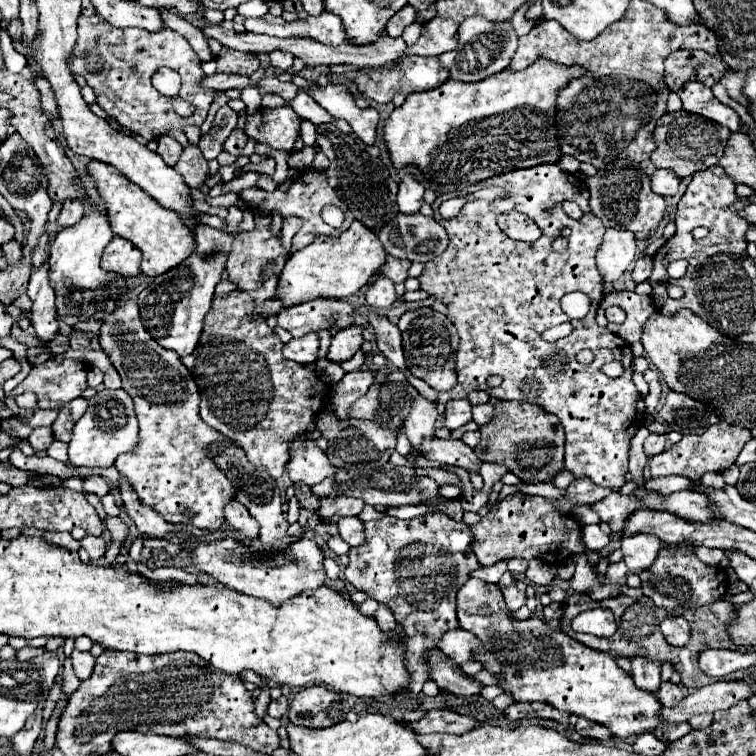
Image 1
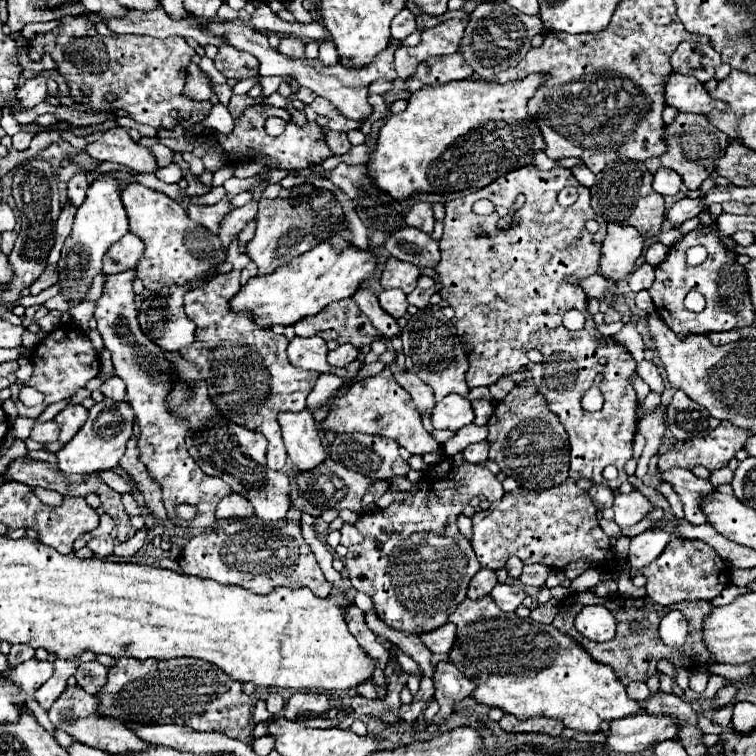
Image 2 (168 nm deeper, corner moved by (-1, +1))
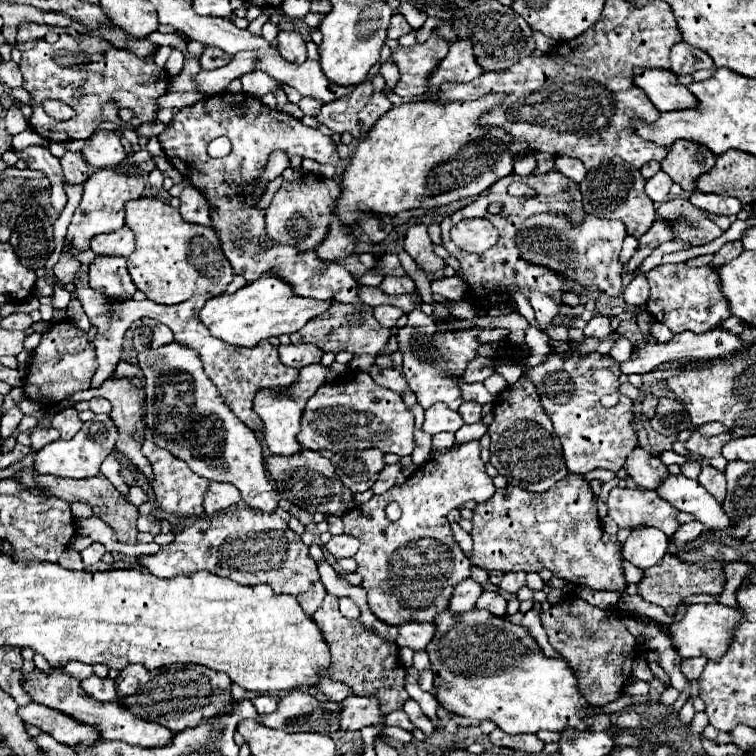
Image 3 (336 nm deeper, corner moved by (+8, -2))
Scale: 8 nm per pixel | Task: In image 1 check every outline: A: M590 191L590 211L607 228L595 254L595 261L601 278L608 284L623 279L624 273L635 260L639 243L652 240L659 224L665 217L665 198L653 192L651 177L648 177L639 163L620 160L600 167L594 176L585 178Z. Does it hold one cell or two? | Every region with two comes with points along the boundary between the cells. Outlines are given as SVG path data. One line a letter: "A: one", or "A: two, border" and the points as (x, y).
A: two, border (607, 228), (624, 227), (629, 229), (639, 242)

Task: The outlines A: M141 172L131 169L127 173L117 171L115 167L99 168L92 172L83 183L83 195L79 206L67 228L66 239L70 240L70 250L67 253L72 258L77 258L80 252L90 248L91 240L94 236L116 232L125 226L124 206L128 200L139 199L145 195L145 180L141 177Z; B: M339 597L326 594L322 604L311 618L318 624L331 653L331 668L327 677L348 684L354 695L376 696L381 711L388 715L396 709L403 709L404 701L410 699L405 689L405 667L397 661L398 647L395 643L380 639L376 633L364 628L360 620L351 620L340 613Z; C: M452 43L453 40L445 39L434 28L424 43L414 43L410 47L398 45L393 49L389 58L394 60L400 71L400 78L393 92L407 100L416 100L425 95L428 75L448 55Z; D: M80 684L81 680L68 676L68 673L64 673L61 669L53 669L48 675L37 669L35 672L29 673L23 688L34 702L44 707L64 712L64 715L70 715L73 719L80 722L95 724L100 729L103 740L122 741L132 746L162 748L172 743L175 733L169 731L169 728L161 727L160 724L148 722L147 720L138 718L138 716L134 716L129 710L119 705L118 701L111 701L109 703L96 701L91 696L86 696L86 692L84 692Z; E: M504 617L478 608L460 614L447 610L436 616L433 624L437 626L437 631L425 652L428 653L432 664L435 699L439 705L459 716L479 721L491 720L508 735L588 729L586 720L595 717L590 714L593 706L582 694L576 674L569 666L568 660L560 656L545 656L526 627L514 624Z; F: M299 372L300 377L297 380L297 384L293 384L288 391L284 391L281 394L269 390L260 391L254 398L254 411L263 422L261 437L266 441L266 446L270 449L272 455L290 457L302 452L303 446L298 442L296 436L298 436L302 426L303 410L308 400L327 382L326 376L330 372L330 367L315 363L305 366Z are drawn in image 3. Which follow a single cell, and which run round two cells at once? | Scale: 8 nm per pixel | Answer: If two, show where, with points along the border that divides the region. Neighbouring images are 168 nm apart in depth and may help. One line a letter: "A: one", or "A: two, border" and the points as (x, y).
A: one
B: one
C: one
D: one
E: one
F: one

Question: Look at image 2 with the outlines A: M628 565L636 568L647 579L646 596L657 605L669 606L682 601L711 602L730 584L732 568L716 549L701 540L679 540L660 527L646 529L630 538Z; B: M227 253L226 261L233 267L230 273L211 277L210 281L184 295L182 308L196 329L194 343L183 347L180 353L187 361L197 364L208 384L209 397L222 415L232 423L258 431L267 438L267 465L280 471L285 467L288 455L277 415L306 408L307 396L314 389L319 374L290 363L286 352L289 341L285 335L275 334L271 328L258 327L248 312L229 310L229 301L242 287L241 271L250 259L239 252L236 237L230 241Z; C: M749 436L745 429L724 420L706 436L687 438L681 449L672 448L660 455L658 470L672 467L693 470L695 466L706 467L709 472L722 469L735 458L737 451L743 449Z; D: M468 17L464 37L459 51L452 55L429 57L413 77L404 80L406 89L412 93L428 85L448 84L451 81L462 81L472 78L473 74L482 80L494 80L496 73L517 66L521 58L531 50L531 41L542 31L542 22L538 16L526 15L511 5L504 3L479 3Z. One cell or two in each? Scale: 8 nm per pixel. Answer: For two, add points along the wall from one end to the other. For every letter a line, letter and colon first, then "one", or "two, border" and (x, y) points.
A: two, border (673, 535), (656, 559), (646, 564), (640, 570)
B: one
C: one
D: two, border (458, 51), (463, 54), (464, 60), (474, 73)

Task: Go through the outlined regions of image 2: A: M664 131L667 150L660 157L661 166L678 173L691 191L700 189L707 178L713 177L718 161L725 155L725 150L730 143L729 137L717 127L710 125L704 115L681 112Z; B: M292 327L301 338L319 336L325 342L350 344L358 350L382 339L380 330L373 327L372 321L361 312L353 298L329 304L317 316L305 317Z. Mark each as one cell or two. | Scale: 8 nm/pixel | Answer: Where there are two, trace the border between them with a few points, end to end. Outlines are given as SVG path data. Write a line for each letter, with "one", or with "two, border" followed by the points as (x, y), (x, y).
A: one
B: one

